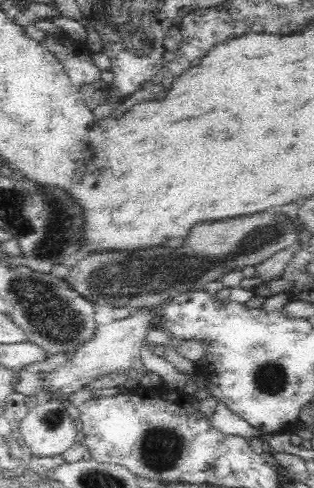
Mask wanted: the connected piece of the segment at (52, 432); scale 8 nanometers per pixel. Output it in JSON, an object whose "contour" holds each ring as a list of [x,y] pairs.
{"contour":[[[42,400],[38,405],[28,410],[19,423],[19,430],[22,433],[21,441],[29,447],[32,455],[55,456],[64,453],[76,442],[79,426],[78,421],[64,410],[62,402]]]}

